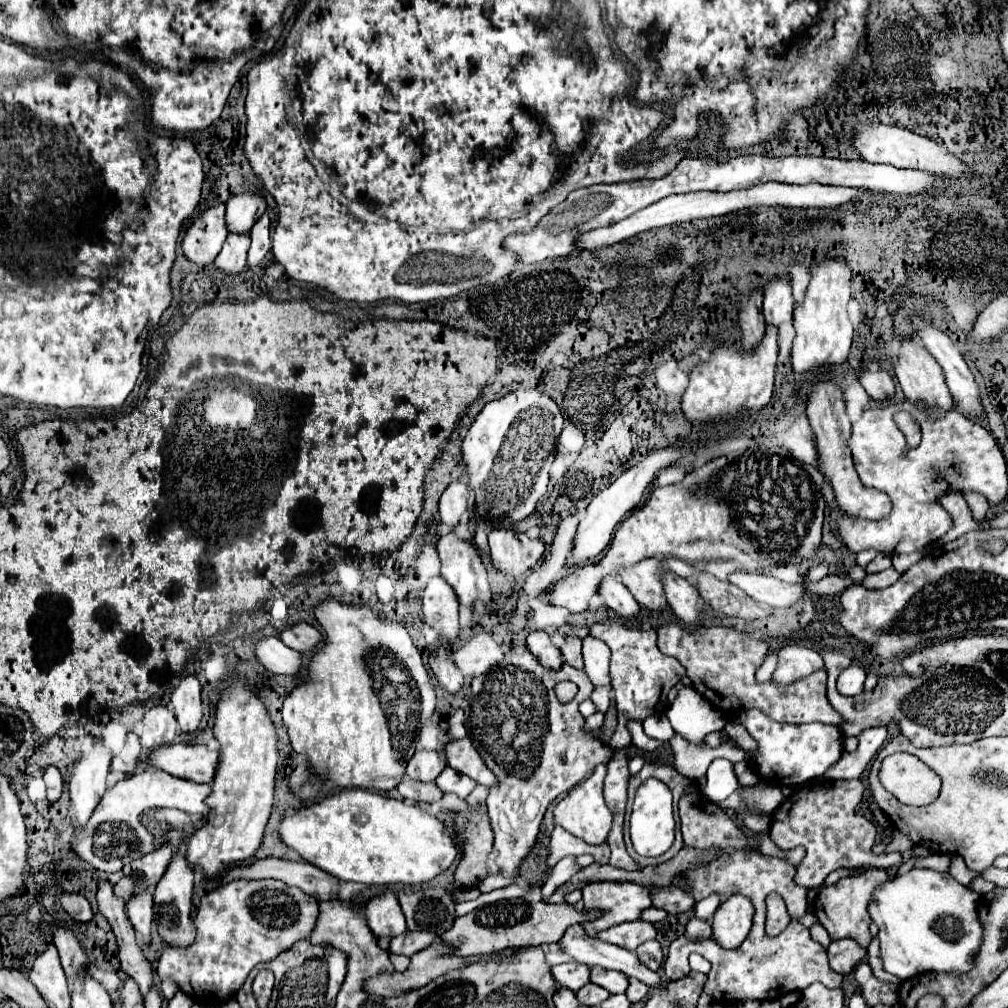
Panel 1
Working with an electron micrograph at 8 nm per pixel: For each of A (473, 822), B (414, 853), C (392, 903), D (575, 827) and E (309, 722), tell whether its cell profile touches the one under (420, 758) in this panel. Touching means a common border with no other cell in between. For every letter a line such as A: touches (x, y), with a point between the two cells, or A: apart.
A: apart
B: apart
C: apart
D: apart
E: touches (408, 761)

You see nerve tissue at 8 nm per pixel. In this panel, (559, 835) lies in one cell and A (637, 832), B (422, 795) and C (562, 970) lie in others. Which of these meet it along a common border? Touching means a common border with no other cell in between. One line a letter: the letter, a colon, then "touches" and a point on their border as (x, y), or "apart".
A: apart
B: apart
C: apart

